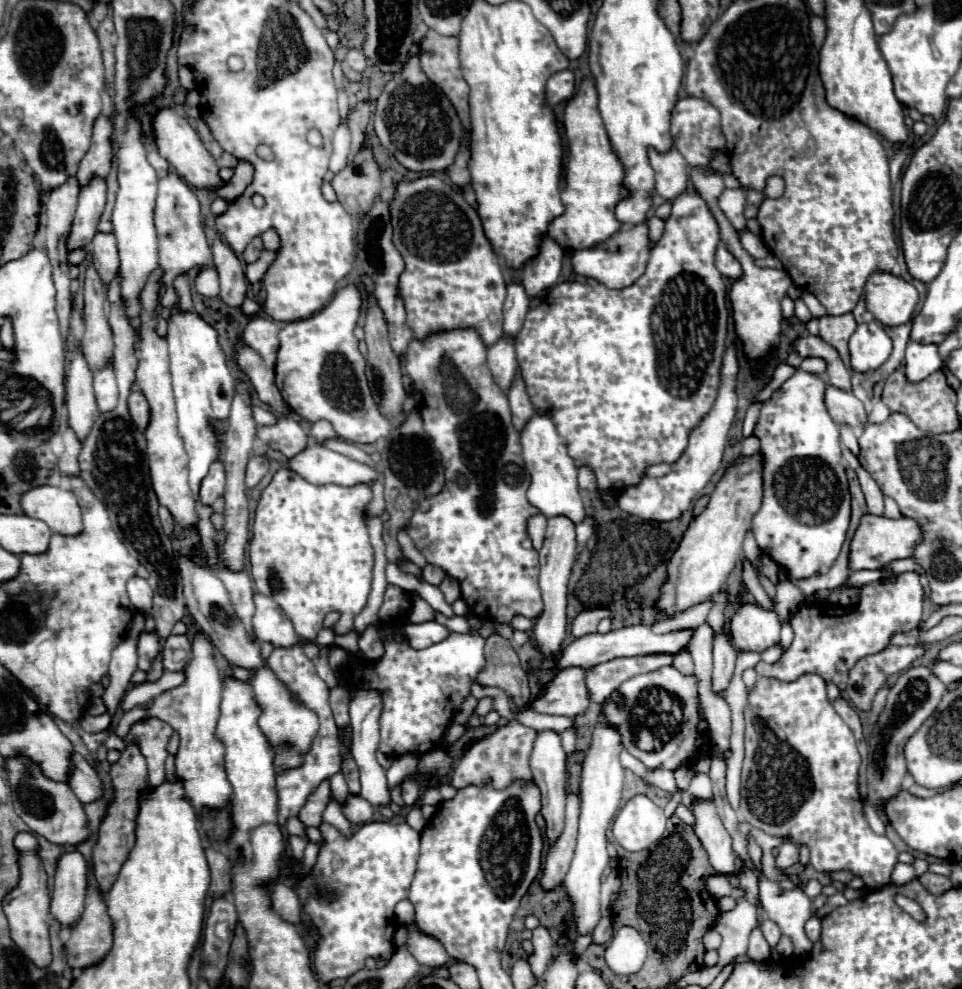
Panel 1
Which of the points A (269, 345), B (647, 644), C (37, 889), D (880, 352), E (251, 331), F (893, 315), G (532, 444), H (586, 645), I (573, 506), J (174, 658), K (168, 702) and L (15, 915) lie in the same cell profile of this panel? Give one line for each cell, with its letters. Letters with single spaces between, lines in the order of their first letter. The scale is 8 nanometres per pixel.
A E
B H
C L
D
F
G I
J
K

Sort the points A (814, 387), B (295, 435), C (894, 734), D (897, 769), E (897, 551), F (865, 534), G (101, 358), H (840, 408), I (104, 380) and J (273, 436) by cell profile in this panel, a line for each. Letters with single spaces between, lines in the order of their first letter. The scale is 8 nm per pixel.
A
B J
C D
E F
G
H
I

